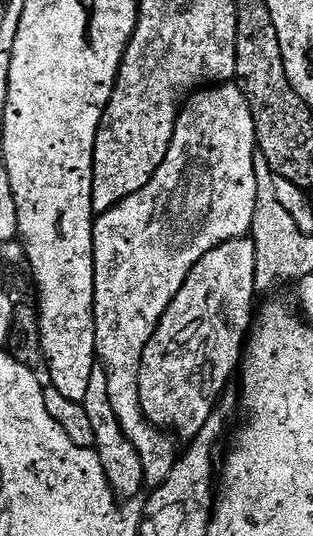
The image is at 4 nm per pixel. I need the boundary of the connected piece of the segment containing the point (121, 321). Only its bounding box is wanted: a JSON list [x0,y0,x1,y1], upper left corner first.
[92,82,258,489]

